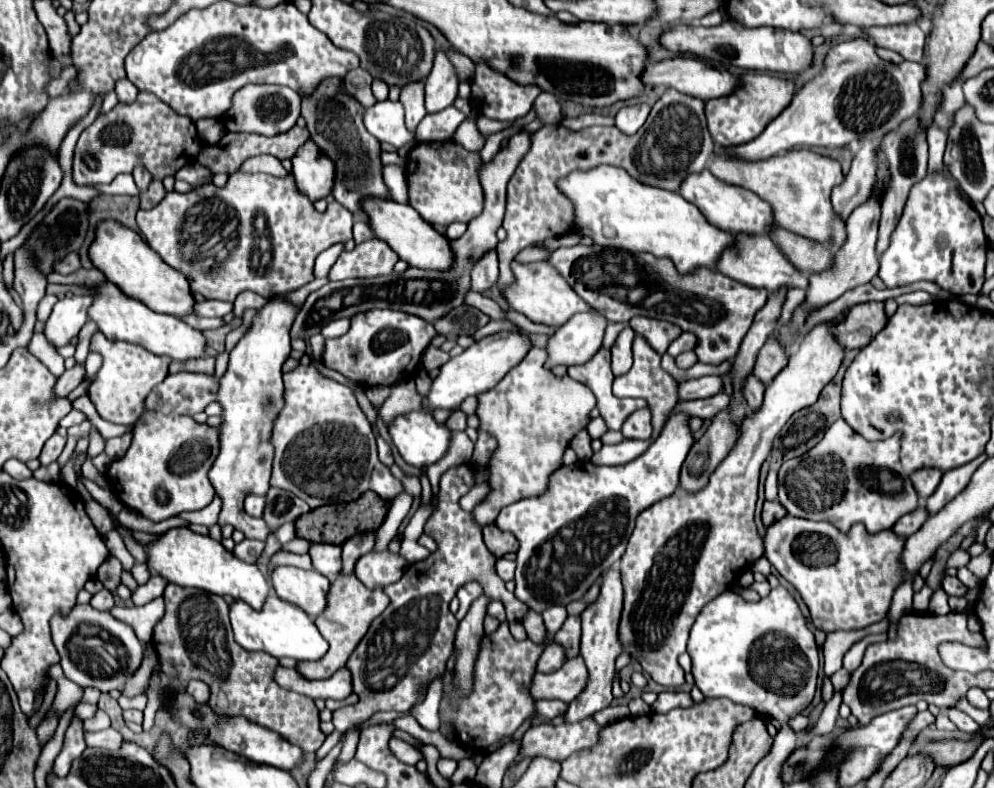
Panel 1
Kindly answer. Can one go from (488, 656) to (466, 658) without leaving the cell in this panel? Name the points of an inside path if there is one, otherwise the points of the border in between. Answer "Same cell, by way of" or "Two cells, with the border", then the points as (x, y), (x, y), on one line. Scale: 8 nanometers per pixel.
Two cells, with the border (454, 670), (456, 672), (455, 685), (462, 696), (467, 696), (472, 691), (474, 664), (479, 652), (480, 642), (486, 634)

